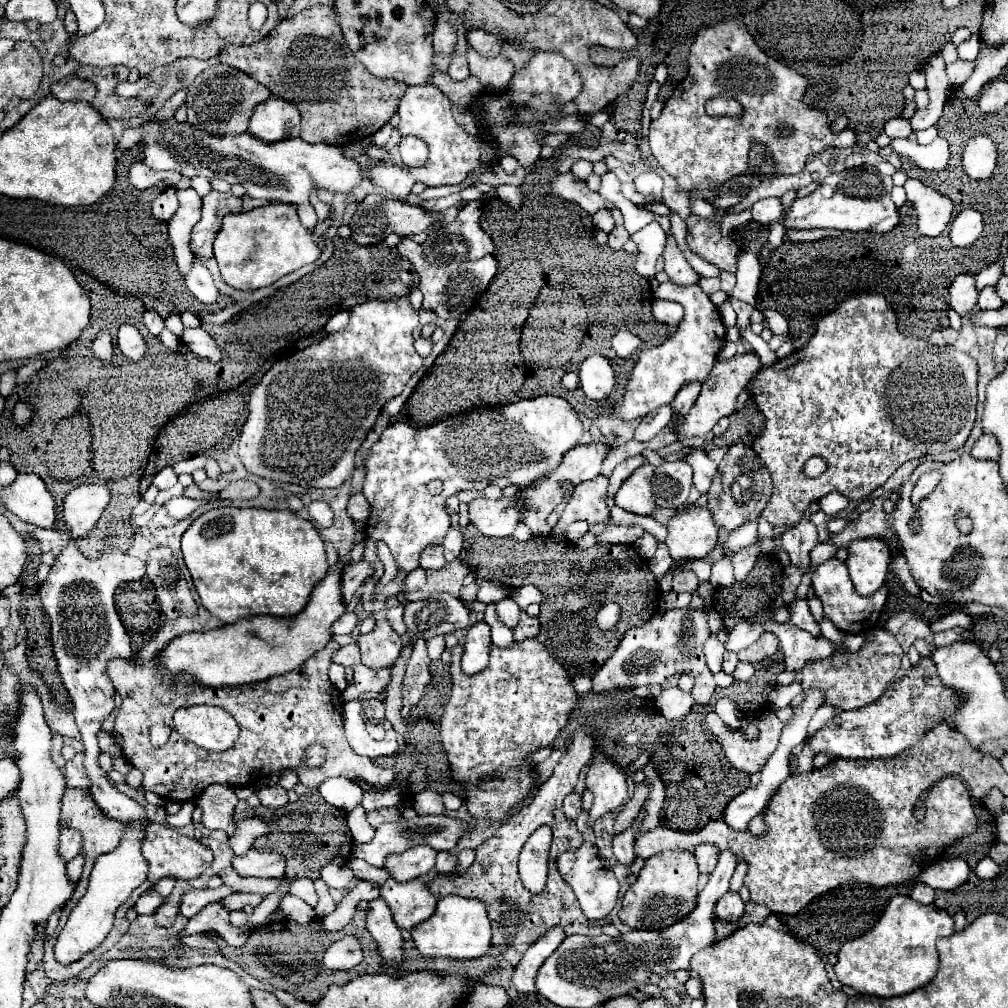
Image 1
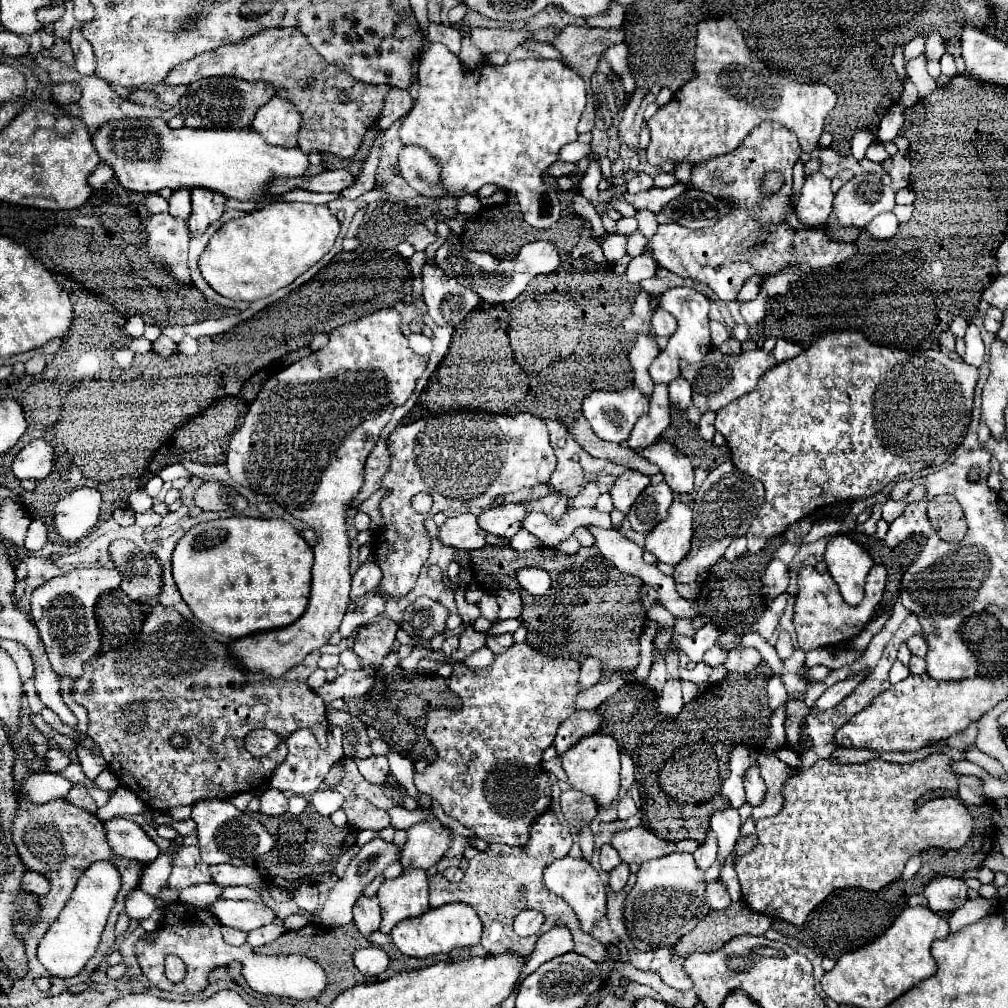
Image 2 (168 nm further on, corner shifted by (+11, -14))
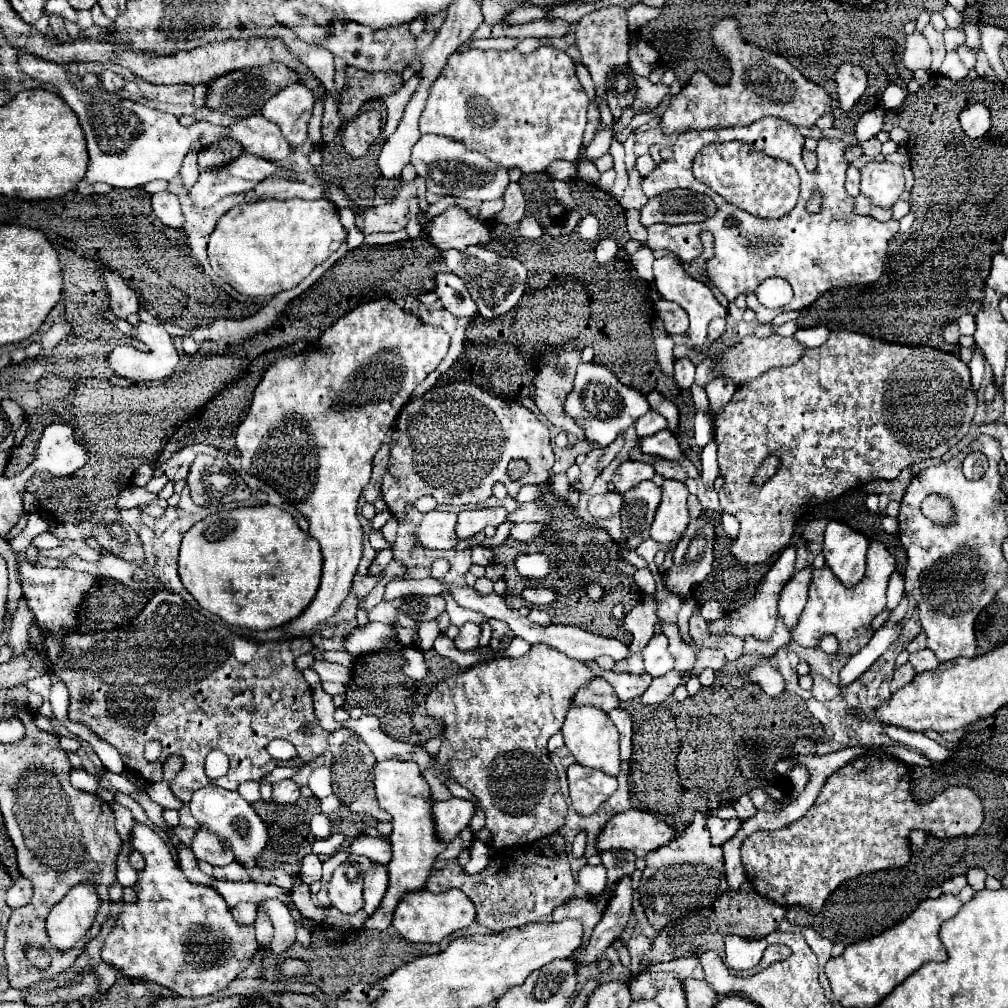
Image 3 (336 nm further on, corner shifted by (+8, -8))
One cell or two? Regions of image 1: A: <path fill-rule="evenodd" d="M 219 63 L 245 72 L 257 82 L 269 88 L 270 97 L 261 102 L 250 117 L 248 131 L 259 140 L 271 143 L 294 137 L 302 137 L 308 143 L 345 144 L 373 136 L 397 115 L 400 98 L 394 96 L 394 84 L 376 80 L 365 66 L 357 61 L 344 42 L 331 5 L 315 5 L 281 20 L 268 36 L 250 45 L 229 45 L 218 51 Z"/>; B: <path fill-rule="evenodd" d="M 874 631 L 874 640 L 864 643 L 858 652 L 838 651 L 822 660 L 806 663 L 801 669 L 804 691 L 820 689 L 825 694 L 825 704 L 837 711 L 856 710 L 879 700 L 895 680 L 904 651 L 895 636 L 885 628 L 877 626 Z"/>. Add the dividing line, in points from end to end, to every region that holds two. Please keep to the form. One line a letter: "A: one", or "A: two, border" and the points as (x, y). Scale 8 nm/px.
A: two, border (271, 95), (284, 97), (297, 109), (300, 114), (300, 136)
B: one

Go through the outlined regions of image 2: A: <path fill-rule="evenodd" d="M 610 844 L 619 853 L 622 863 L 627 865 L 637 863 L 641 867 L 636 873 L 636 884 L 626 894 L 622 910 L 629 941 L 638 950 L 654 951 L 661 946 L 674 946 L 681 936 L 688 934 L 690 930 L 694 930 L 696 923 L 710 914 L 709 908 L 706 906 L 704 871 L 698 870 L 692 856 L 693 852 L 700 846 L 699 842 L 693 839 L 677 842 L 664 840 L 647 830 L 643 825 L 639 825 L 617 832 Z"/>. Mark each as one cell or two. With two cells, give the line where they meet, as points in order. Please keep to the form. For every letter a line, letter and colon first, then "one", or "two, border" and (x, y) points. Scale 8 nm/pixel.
A: two, border (691, 854), (688, 852), (674, 852), (648, 859), (639, 864)

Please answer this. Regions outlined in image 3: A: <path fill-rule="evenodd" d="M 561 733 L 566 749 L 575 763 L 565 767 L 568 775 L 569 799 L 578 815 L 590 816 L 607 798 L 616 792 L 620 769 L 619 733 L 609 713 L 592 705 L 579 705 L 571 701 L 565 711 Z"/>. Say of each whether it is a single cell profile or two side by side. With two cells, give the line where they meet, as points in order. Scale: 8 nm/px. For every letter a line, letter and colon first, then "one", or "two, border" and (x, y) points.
A: two, border (575, 763), (596, 767), (616, 777)

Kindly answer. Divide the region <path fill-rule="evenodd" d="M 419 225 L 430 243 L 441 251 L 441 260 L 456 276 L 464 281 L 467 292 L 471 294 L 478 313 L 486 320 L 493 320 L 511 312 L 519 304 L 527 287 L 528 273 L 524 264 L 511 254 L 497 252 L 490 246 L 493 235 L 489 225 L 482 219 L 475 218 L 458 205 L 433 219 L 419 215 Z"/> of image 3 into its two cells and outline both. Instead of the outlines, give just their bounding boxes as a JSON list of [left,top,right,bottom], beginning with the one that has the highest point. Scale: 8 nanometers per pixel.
[[419,205,493,251],[441,246,528,320]]

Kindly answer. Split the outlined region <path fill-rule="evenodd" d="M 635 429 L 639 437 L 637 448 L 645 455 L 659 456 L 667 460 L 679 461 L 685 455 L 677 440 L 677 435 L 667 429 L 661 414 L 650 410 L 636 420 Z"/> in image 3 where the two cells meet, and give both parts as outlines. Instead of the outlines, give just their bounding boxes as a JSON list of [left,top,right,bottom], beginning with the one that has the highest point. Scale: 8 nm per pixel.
[[635,410,667,438],[637,429,685,461]]

